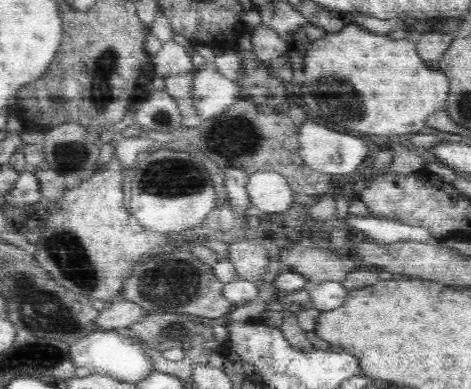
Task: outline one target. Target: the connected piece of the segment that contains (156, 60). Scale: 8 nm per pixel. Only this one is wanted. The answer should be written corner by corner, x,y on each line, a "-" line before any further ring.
170,40
162,42
162,48
152,57
155,76
165,77
173,74
190,73
192,69
191,56
185,48

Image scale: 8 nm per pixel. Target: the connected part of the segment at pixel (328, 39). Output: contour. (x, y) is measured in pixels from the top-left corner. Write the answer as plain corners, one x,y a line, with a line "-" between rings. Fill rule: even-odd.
346,26
344,30
340,30
336,34
328,34
328,36
313,41
307,48
303,63
305,80
302,83
304,90
300,91
302,92
302,104
306,106
306,110
310,110
308,114
312,114
314,122
331,128
336,132
348,132
348,134
350,132
364,132
364,135
376,134
376,136
397,134
401,139
404,139
404,137
409,136
411,133
420,133
420,130
427,125
430,114
435,114
438,110
445,110
447,107
450,79
438,67
426,66
422,62
422,58
418,56
416,46
410,40
392,40
392,38
386,38
386,36
372,34
372,32
364,30
361,26

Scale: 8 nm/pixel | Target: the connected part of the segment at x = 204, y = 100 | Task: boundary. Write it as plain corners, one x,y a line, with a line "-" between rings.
213,64
195,73
192,94
200,119
206,121
223,114
242,100
244,93
240,84
228,80

